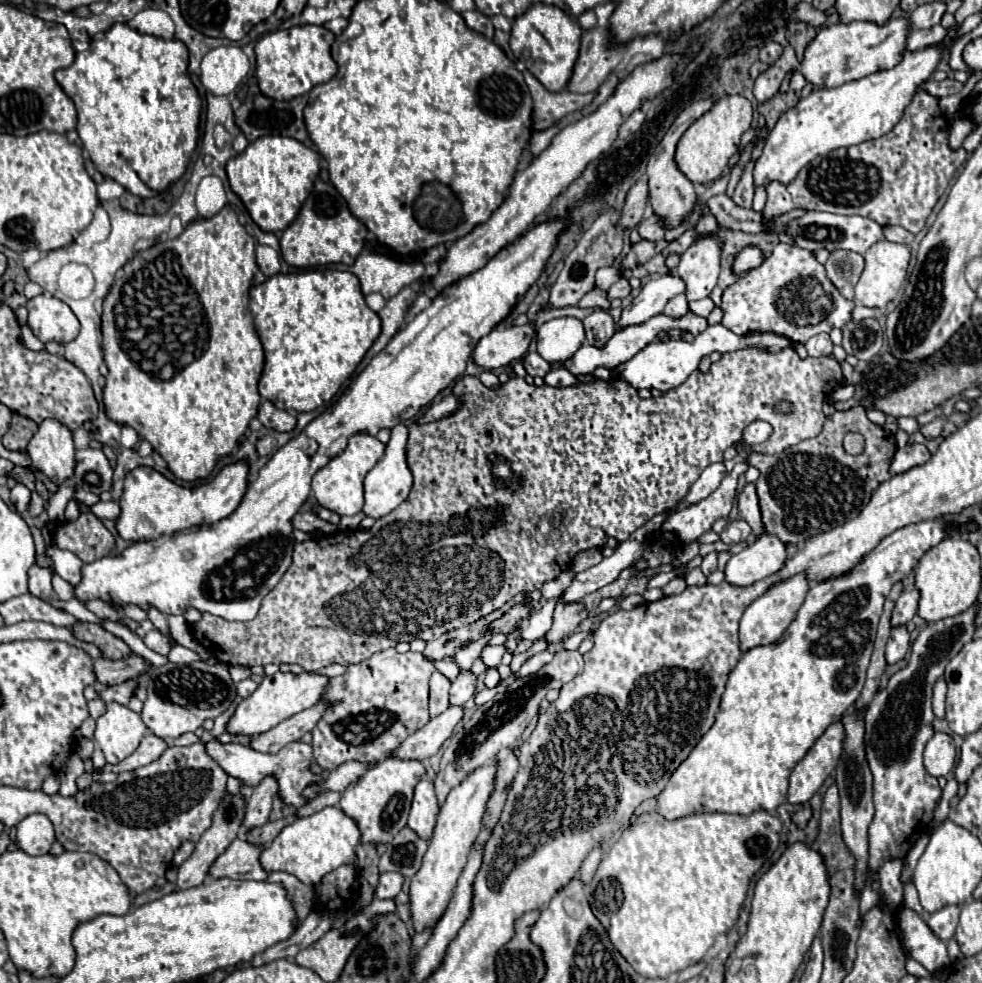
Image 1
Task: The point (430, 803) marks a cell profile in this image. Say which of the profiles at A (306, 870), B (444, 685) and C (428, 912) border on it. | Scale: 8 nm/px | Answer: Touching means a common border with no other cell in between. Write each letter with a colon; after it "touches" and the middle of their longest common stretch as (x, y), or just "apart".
A: apart
B: apart
C: touches (435, 823)

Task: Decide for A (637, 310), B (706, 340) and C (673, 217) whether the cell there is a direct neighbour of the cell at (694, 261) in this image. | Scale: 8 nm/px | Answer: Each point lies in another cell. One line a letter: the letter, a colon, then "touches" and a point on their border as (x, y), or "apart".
A: touches (682, 282)
B: apart
C: apart

